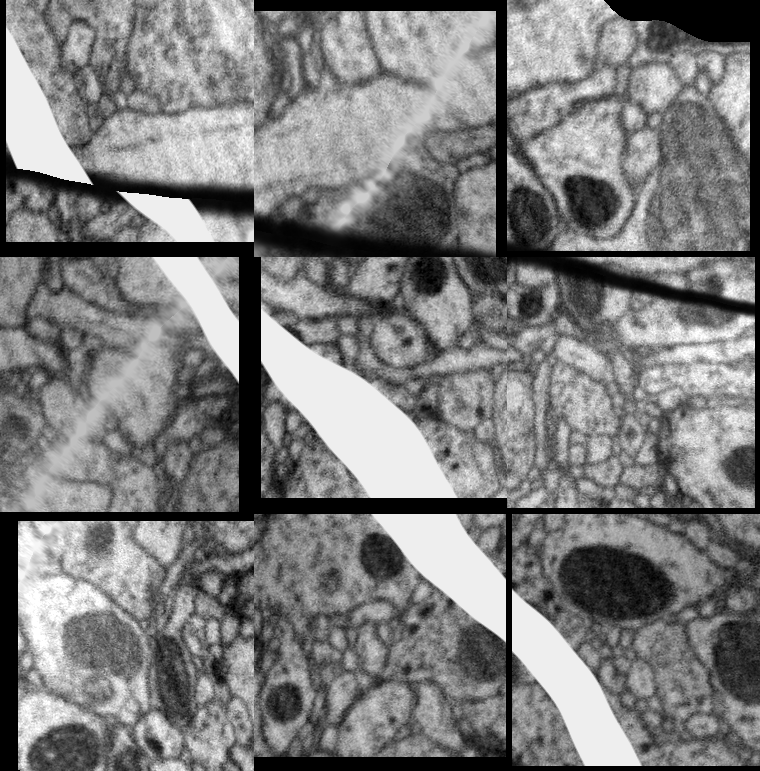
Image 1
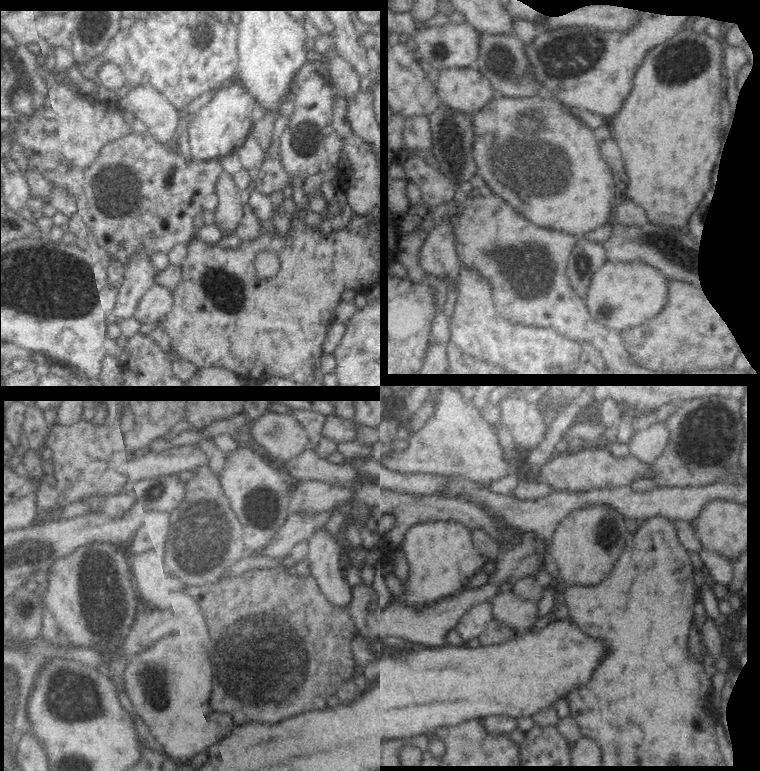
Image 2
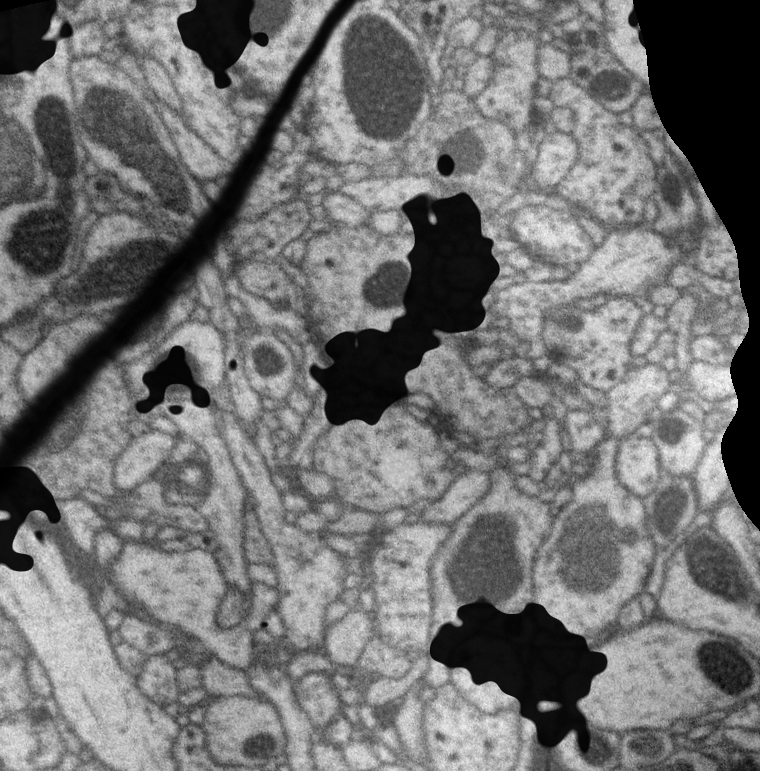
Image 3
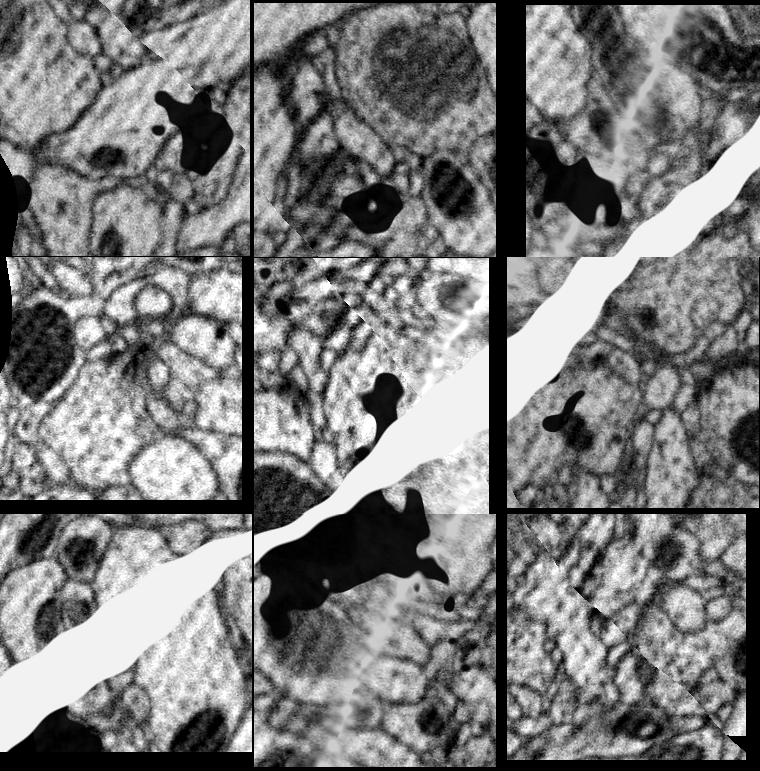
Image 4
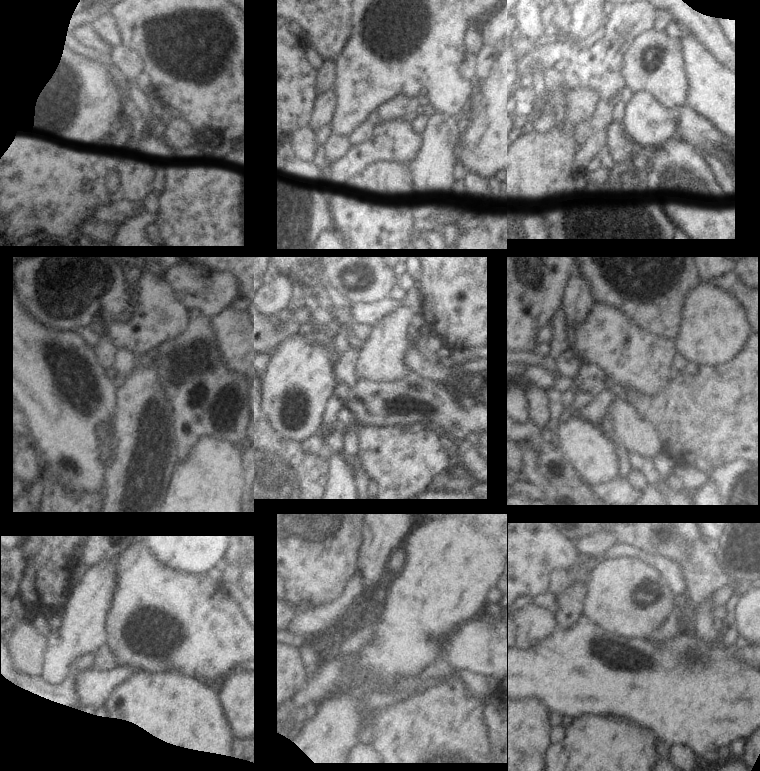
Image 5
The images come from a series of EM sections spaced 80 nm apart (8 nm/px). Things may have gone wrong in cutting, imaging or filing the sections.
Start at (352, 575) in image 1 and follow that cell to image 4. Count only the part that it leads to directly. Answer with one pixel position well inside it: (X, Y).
(272, 504)

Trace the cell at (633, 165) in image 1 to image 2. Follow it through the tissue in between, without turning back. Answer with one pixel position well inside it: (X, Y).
(31, 755)

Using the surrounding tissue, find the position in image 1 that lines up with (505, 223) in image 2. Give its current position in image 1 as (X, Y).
(128, 593)

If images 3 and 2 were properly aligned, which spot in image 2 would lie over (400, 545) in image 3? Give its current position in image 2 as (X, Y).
(474, 342)

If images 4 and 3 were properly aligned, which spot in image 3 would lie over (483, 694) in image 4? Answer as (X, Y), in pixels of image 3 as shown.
(640, 379)

